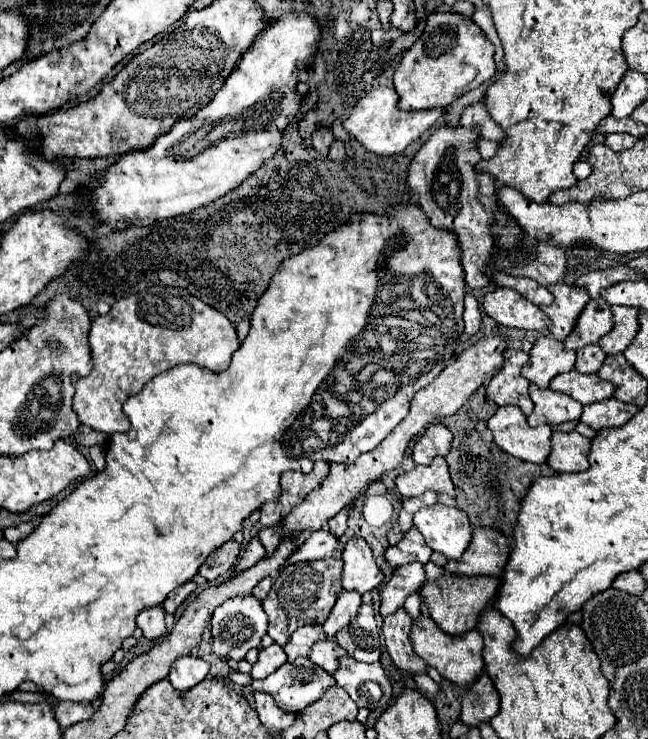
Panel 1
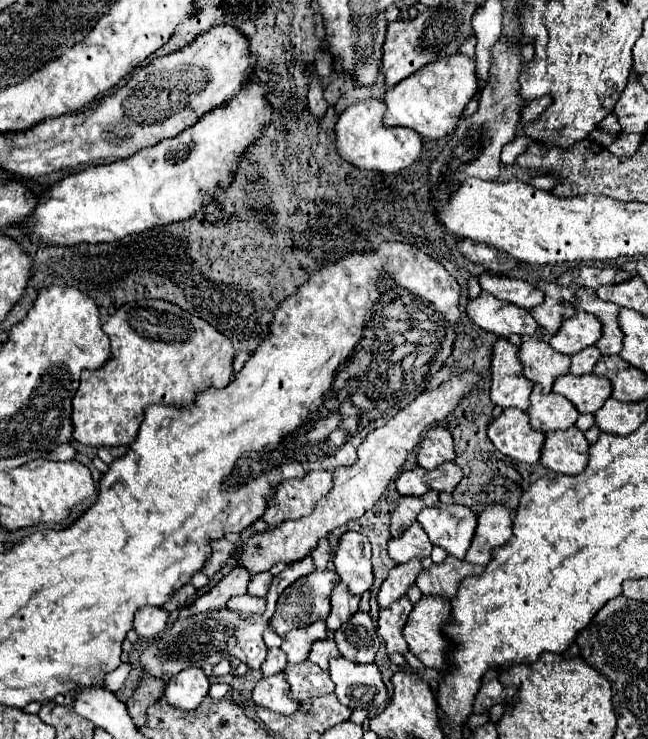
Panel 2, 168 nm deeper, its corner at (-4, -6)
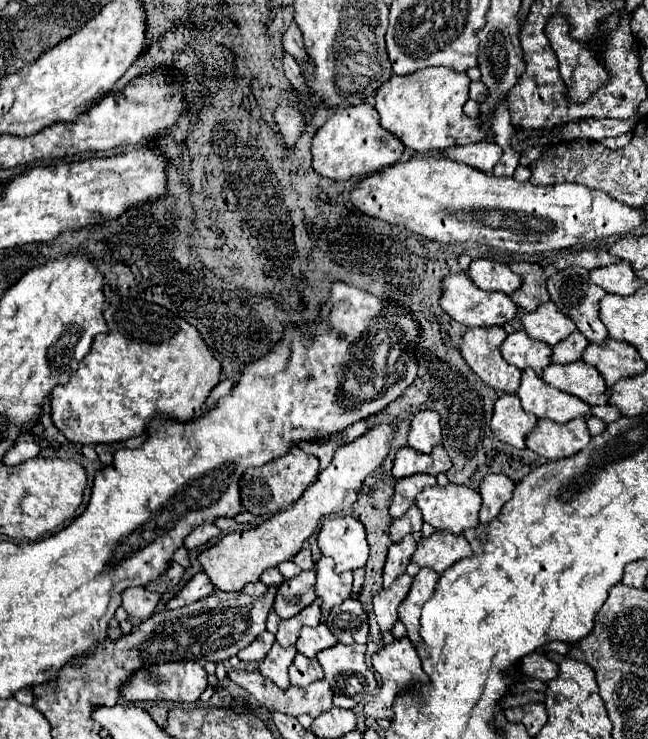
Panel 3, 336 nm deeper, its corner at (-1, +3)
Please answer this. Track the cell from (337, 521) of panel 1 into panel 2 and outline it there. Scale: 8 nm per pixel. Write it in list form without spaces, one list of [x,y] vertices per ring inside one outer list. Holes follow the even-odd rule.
[[[324,537],[324,539],[320,539],[320,543],[318,543],[318,547],[314,549],[314,553],[312,553],[312,557],[314,557],[314,563],[316,563],[316,569],[326,569],[326,563],[332,559],[332,547],[330,547],[330,539],[328,537]]]

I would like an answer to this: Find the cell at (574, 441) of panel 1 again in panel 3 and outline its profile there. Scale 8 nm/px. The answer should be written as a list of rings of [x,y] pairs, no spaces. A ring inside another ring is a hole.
[[[575,418],[565,424],[557,424],[553,420],[539,420],[525,440],[527,448],[535,454],[547,460],[557,460],[583,450],[589,444],[591,436],[585,418]]]

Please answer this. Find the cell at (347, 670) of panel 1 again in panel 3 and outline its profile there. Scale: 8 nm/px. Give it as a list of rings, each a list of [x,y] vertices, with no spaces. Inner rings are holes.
[[[335,644],[319,652],[317,660],[321,662],[325,680],[329,680],[335,694],[363,702],[375,692],[377,680],[365,664],[365,646]]]

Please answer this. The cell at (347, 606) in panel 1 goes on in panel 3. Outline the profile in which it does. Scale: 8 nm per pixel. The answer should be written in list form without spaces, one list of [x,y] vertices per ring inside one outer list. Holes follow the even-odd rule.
[[[321,556],[315,560],[315,594],[323,600],[321,608],[329,612],[333,606],[341,604],[343,600],[351,598],[351,584],[353,584],[353,574],[343,572],[335,574],[335,564],[327,556]]]

